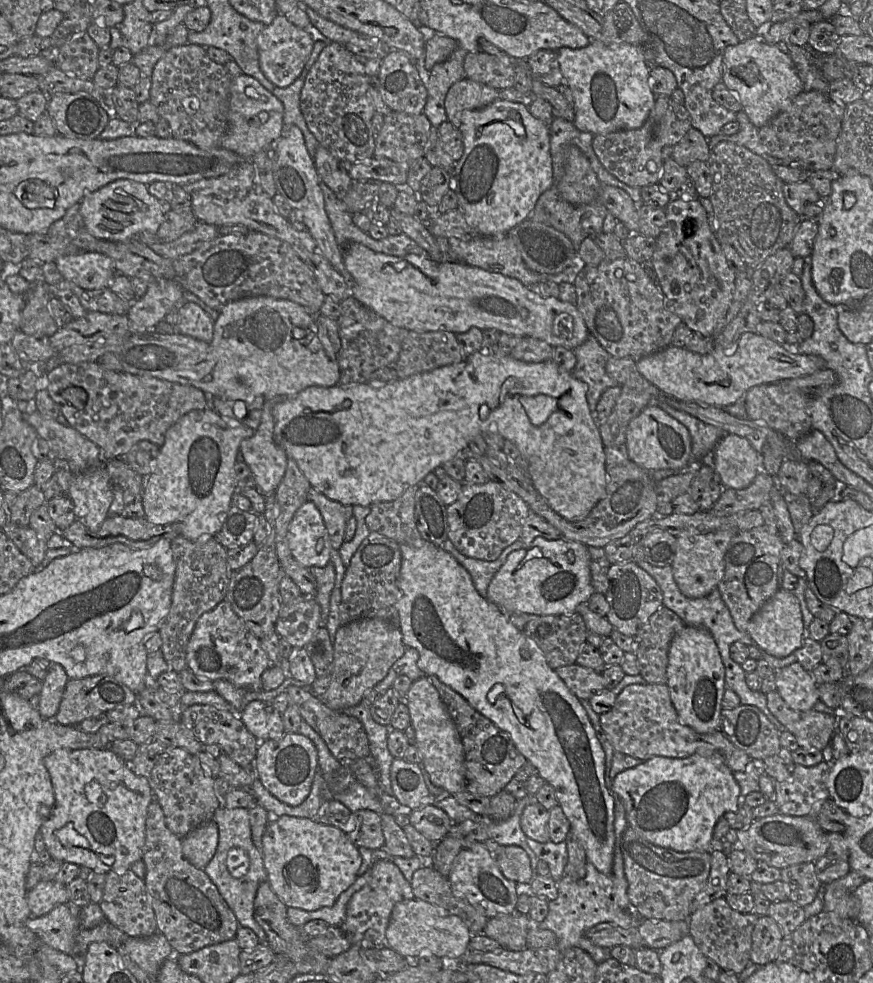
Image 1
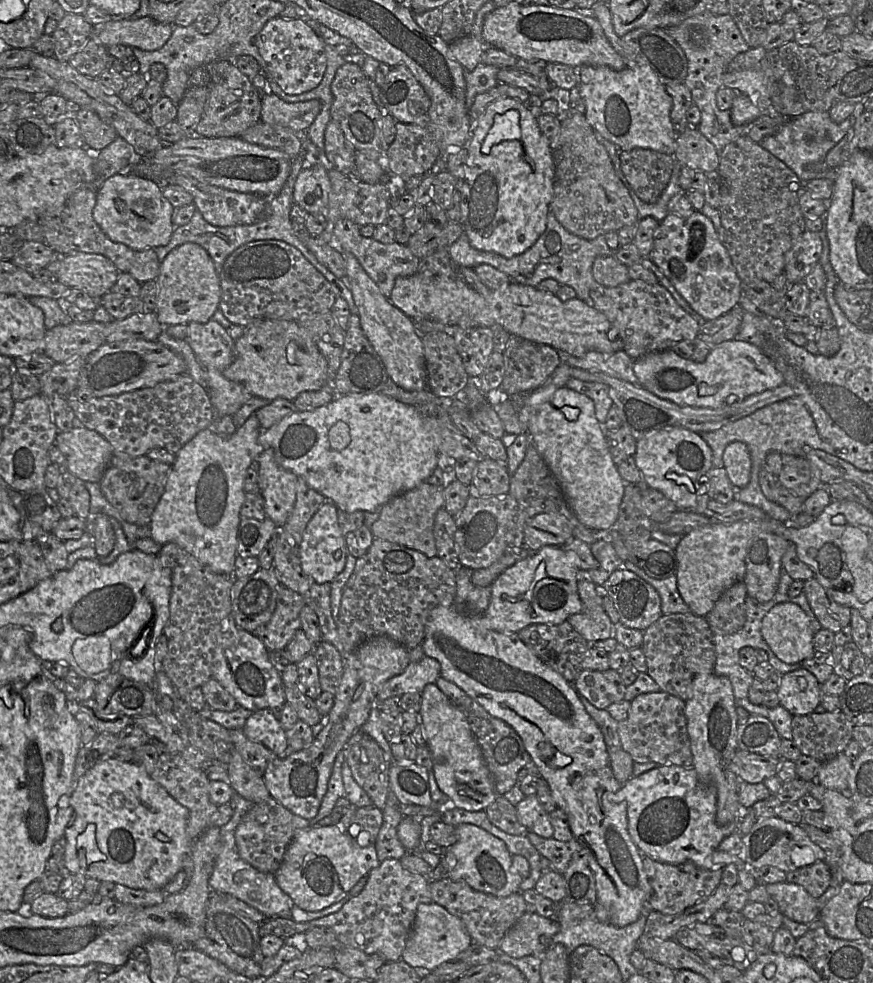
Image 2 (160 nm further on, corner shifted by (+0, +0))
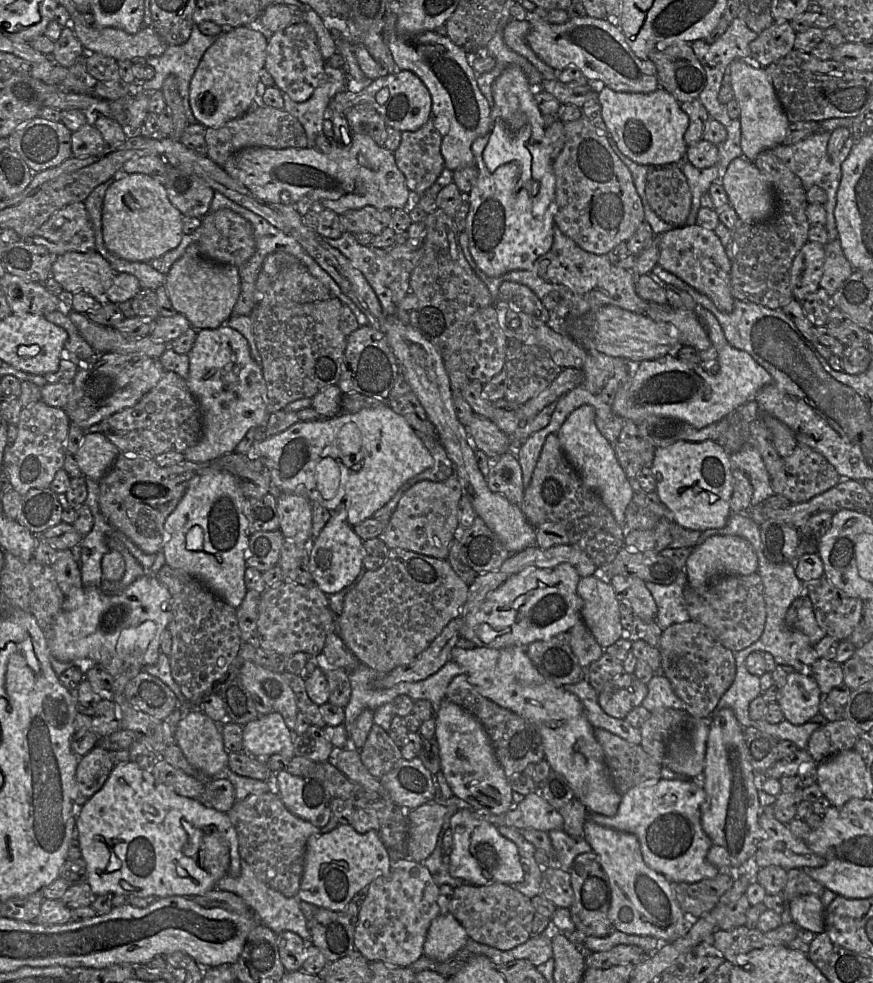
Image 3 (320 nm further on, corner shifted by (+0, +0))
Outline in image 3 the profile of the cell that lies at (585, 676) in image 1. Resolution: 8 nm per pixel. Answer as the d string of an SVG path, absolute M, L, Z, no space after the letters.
M623 672L598 693L598 702L606 714L624 719L633 708L642 705L647 692L647 684L634 674Z

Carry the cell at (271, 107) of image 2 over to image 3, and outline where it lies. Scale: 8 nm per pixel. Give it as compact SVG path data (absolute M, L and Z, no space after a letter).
M398 71L380 76L359 92L338 92L330 102L330 111L345 113L358 104L369 104L383 118L387 126L403 131L419 129L432 115L432 97L428 88L413 72Z

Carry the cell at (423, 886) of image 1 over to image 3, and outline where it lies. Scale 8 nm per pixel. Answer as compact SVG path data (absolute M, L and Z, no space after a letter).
M504 883L463 884L456 887L449 909L465 928L470 939L503 951L522 945L531 937L532 922L536 913L530 898Z

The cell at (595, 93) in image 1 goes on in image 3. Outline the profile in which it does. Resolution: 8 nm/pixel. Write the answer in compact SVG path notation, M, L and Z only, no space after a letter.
M600 85L598 102L601 106L603 121L623 155L632 161L648 166L676 164L685 157L687 145L684 141L689 126L689 118L680 107L680 103L664 88L659 87L651 93L617 92Z

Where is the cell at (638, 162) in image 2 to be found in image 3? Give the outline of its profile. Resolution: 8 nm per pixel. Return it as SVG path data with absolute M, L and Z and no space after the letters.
M675 164L657 166L649 172L645 194L660 219L676 227L687 224L692 196L685 175Z

